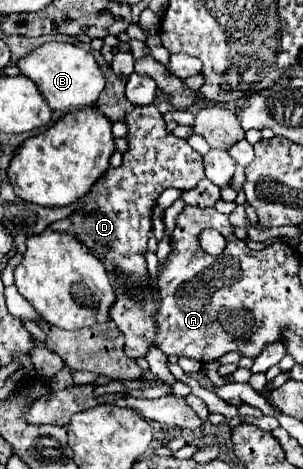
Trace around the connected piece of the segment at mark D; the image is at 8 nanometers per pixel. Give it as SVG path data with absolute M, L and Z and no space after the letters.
M142 106L136 108L132 114L128 114L126 124L130 128L128 134L128 152L124 154L124 162L120 168L110 168L104 178L100 178L100 182L96 182L96 186L92 188L92 192L88 194L92 200L76 210L70 220L72 226L68 228L70 234L74 234L96 258L100 258L106 268L116 268L126 276L126 284L130 288L130 294L134 296L136 286L144 286L148 282L148 272L146 272L146 260L144 260L144 252L148 250L148 232L150 232L150 214L152 214L152 204L154 200L166 190L166 188L178 188L178 190L190 190L194 188L202 178L204 178L204 166L202 166L202 156L198 152L194 152L186 140L176 138L174 134L170 134L166 130L166 122L160 114L160 110L156 106Z

